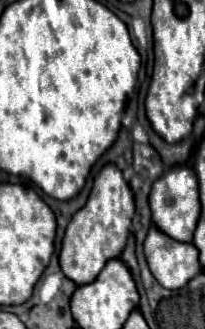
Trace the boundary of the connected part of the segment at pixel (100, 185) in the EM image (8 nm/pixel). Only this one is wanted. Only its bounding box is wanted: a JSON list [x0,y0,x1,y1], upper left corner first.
[60,163,134,285]

